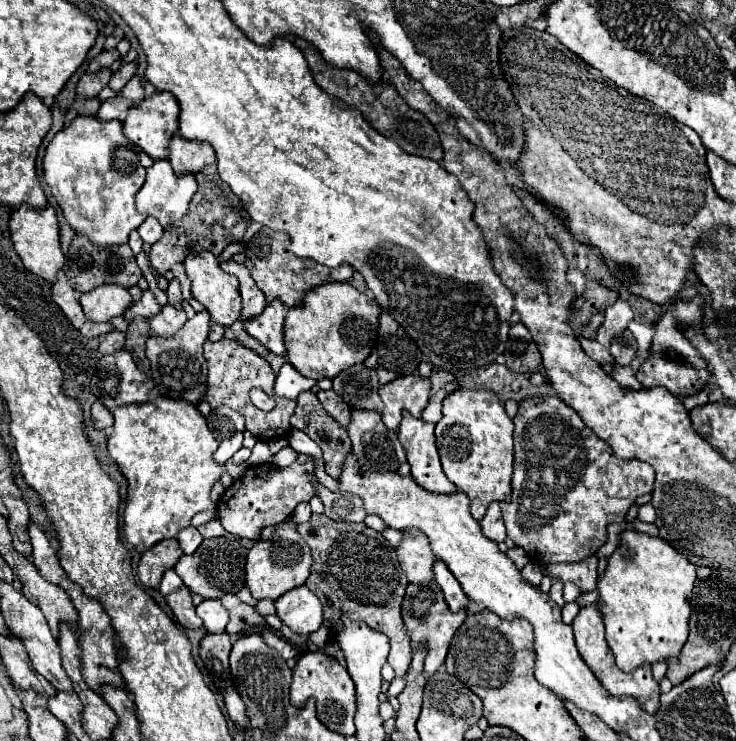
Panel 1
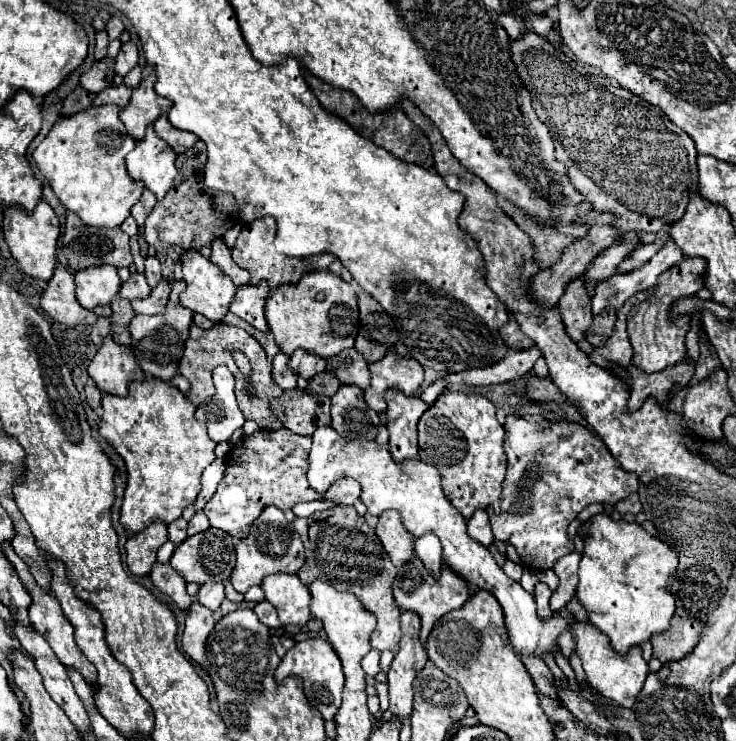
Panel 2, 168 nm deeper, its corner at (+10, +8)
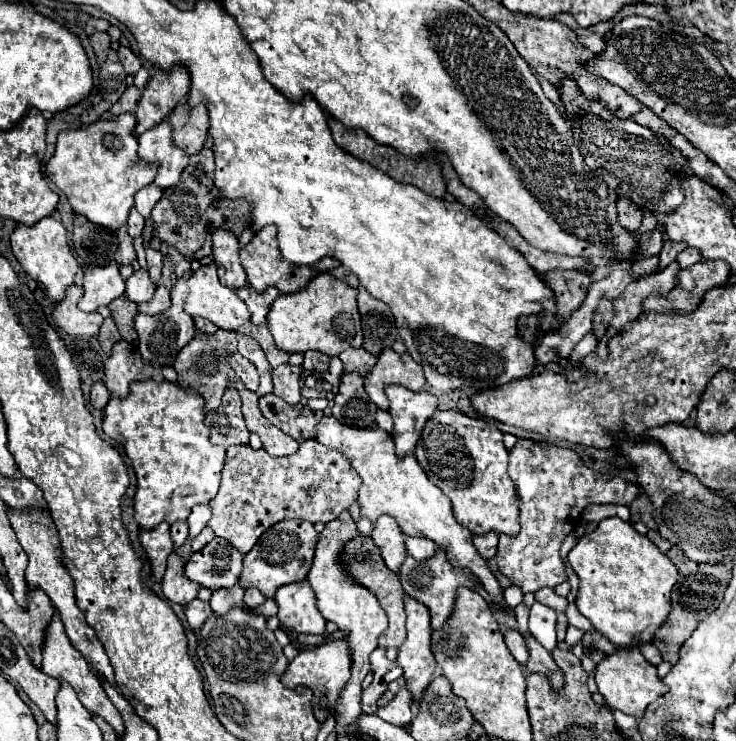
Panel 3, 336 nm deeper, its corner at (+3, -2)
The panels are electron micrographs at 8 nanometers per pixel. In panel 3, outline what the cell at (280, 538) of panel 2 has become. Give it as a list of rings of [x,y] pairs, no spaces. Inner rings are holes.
[[[283,520],[271,526],[261,534],[257,544],[245,554],[243,558],[243,572],[239,578],[239,584],[243,588],[259,588],[265,598],[273,598],[275,590],[291,584],[291,582],[301,582],[305,580],[307,572],[311,570],[313,562],[313,552],[315,552],[315,542],[319,534],[315,532],[313,524],[305,520]]]

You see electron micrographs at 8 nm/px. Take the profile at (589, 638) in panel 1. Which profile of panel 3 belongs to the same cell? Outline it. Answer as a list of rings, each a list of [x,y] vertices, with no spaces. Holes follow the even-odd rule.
[[[637,646],[629,650],[619,650],[607,656],[605,660],[601,660],[601,664],[597,664],[597,670],[595,670],[595,684],[599,694],[605,698],[605,702],[609,702],[611,708],[621,710],[623,714],[629,714],[635,718],[641,718],[645,714],[645,708],[655,698],[669,692],[669,688],[657,676],[657,668],[645,660],[645,656],[639,652]]]

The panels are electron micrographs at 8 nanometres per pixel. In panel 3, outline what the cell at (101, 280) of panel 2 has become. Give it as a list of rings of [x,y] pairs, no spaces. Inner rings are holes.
[[[117,264],[107,266],[87,266],[83,270],[85,294],[79,302],[83,312],[95,312],[99,306],[107,306],[115,298],[125,294],[125,280],[119,274]]]

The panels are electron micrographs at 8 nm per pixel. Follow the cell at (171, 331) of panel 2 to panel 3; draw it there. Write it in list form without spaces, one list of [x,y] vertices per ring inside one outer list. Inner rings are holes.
[[[177,278],[173,290],[171,290],[171,306],[157,314],[157,316],[147,316],[147,314],[137,314],[135,316],[135,330],[139,334],[139,352],[141,356],[151,362],[155,368],[161,368],[165,364],[171,364],[177,352],[195,336],[195,324],[189,314],[185,314],[183,304],[185,304],[185,278]]]

